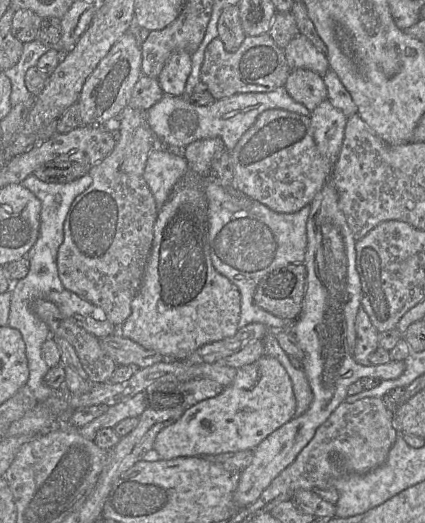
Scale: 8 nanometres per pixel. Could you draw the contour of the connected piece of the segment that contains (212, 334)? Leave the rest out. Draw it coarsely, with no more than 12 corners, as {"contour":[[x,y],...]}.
{"contour":[[220,138],[181,154],[129,317],[164,359],[235,335],[238,288],[213,266],[205,180]]}

